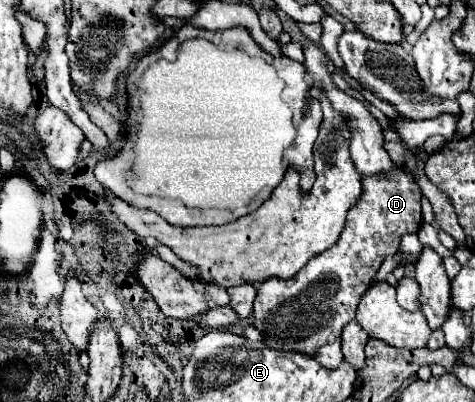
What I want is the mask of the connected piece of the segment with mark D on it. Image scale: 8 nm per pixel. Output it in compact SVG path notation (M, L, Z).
M393 167L383 175L365 175L361 179L363 191L359 201L349 209L345 231L341 231L339 241L327 251L315 255L297 275L291 279L267 279L257 287L257 297L253 303L253 327L263 335L263 341L269 349L275 351L297 351L315 357L321 367L337 369L343 361L341 353L341 331L353 319L353 311L365 287L375 279L385 257L395 255L401 243L401 237L407 233L417 233L421 223L421 189L415 185L409 171Z

